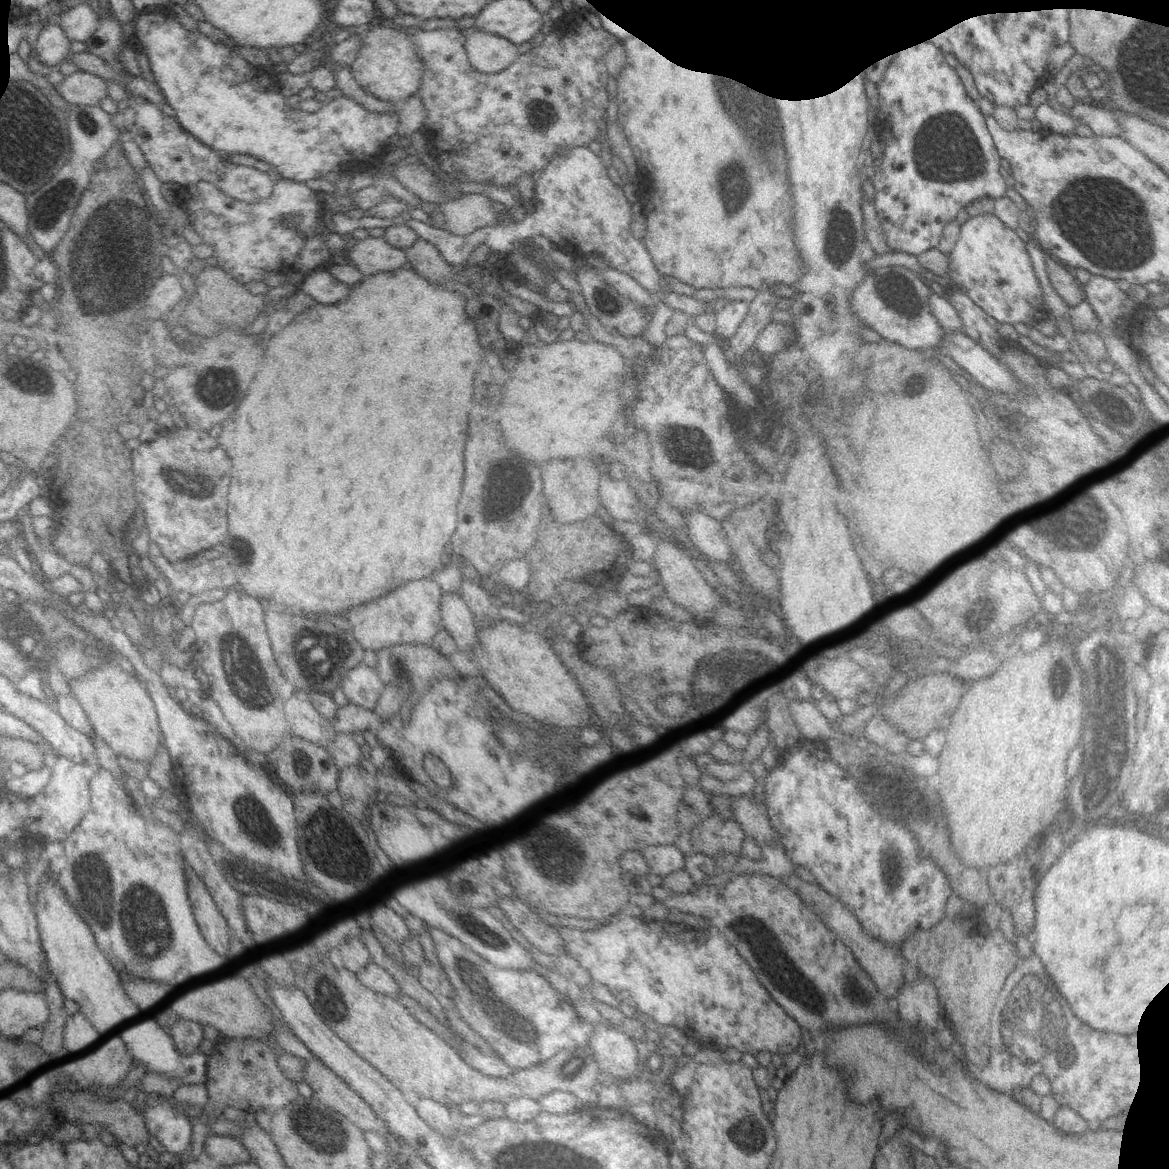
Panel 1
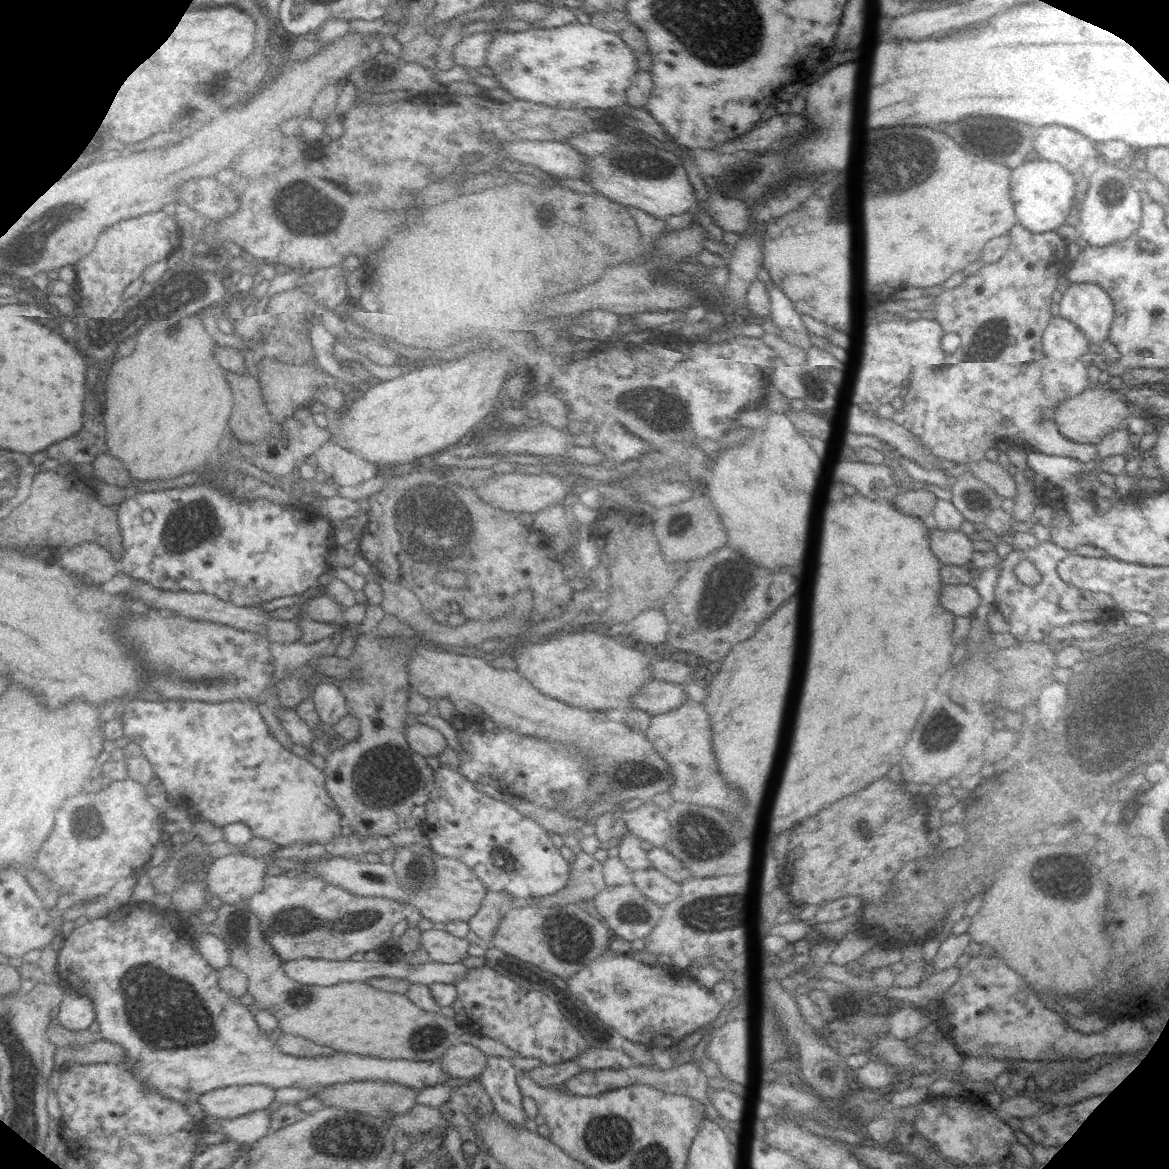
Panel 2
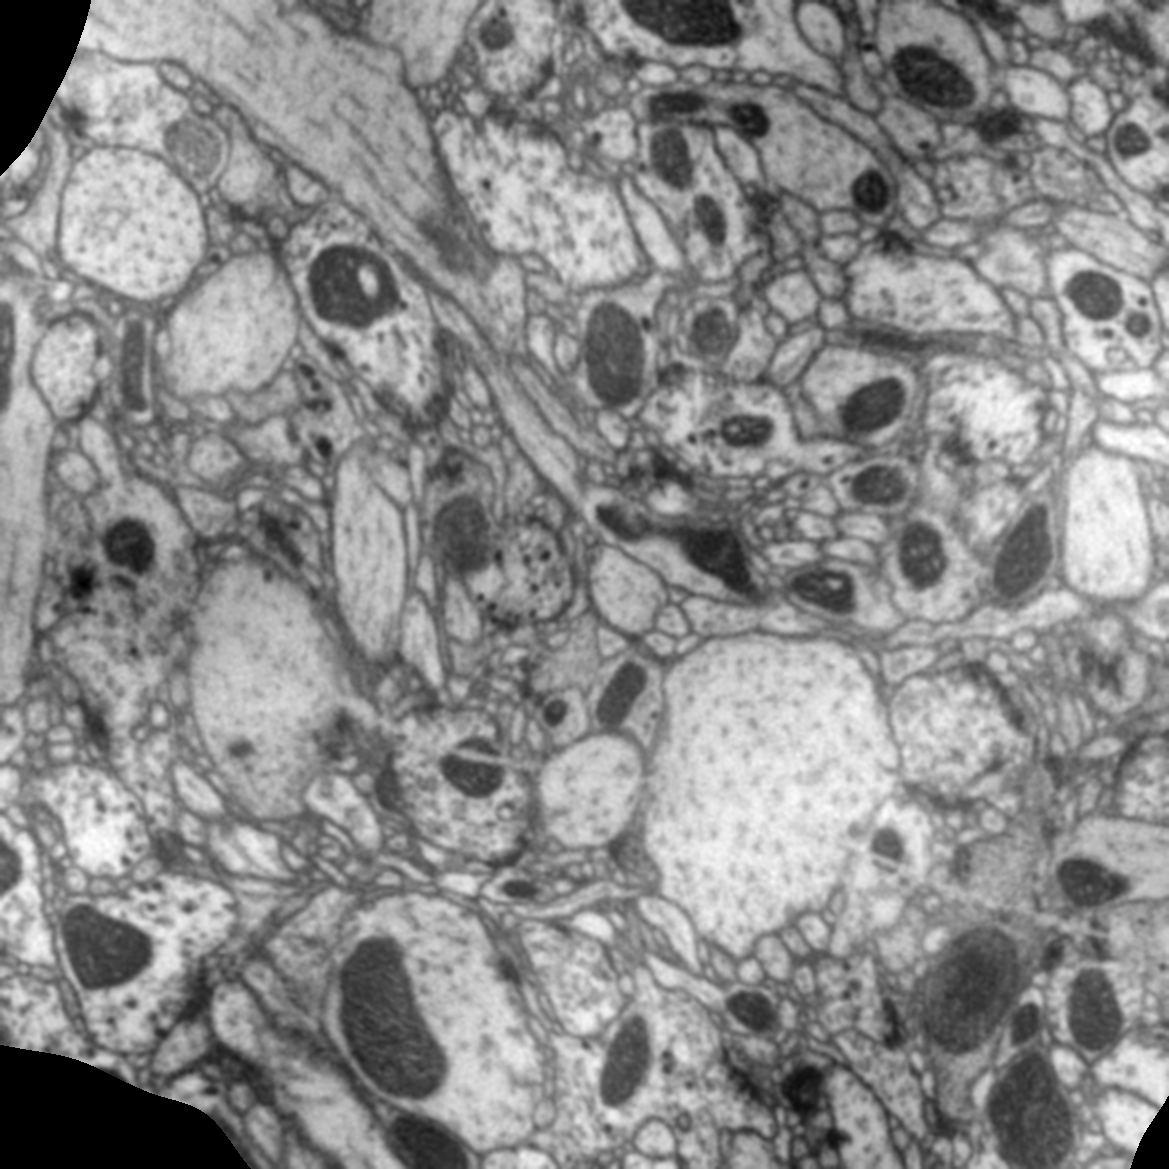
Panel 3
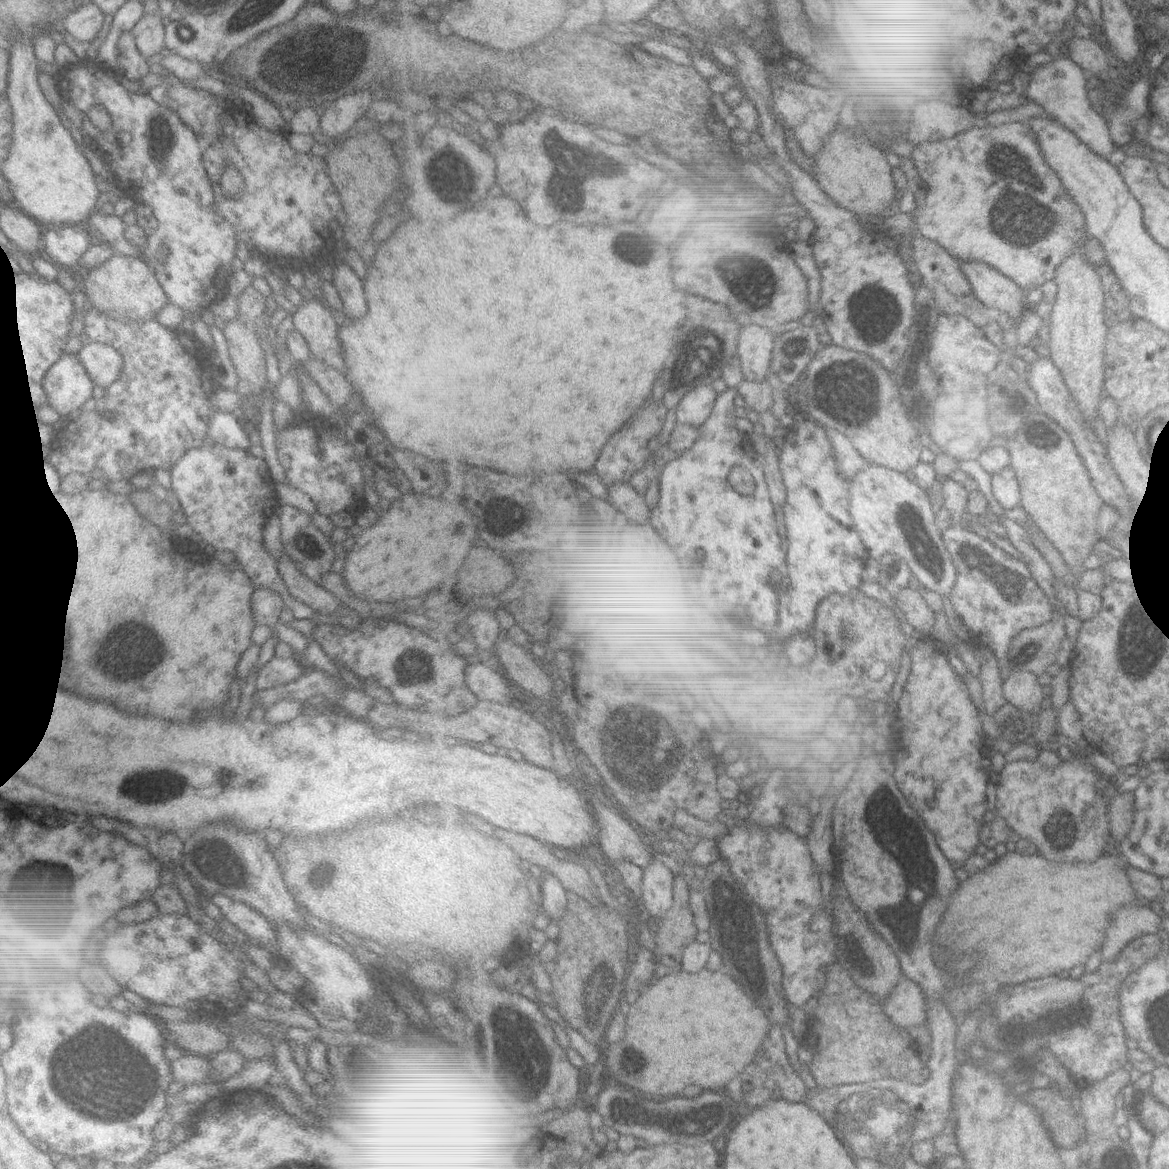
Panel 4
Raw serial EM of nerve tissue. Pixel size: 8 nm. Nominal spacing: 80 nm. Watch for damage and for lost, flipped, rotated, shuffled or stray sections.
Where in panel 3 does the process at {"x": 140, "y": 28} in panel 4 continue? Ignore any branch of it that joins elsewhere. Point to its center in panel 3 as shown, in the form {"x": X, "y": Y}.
{"x": 986, "y": 1166}

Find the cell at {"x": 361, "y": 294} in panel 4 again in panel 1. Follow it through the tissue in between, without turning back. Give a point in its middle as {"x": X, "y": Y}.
{"x": 327, "y": 291}

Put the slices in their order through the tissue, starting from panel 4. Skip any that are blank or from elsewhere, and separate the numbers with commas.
4, 1, 2, 3

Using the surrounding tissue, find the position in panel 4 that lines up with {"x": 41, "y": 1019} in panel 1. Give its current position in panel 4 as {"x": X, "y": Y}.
{"x": 1131, "y": 137}

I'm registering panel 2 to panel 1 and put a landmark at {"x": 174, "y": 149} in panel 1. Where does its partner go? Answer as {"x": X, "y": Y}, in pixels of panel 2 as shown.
{"x": 1161, "y": 588}

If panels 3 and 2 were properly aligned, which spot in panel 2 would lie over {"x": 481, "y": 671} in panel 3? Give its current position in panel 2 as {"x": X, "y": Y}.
{"x": 565, "y": 486}

